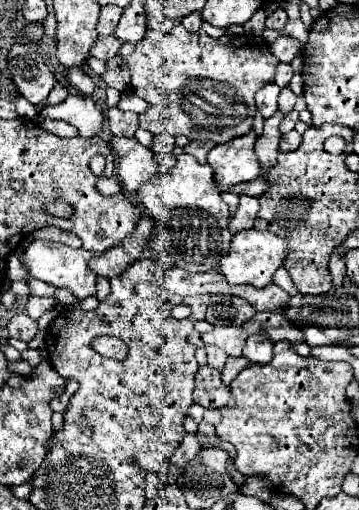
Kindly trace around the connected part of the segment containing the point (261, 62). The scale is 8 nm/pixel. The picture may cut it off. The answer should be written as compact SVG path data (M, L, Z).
M183 25L173 27L169 33L147 29L141 43L137 43L135 51L125 59L135 95L149 103L149 109L139 115L139 125L143 129L153 135L185 135L187 139L211 139L215 143L227 143L253 129L255 93L275 81L277 67L277 59L269 51L269 43L259 35L223 35L215 39L203 31L191 33Z

